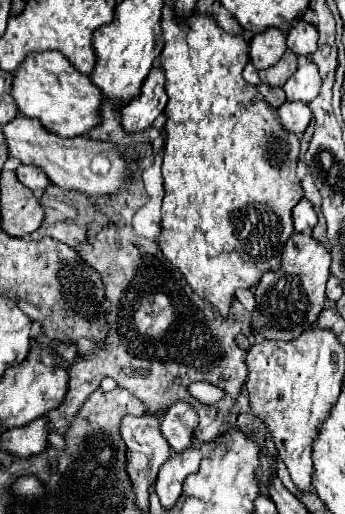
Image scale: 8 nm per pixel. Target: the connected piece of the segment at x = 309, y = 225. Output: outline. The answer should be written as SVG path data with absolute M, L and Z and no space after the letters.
M301 200L293 208L293 226L295 226L295 232L311 234L315 224L317 224L317 214L313 210L313 204L309 200Z

